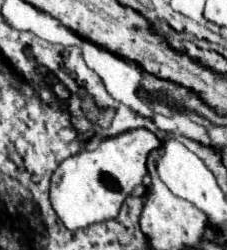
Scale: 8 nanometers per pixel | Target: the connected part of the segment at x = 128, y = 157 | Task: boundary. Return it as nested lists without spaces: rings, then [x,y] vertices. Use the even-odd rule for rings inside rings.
[[[131,129],[121,135],[103,139],[97,147],[83,149],[81,153],[65,159],[51,177],[49,199],[69,231],[77,231],[89,227],[93,223],[101,223],[113,219],[119,213],[123,199],[133,191],[133,187],[141,185],[147,175],[147,155],[149,151],[159,147],[159,139],[147,129]]]

